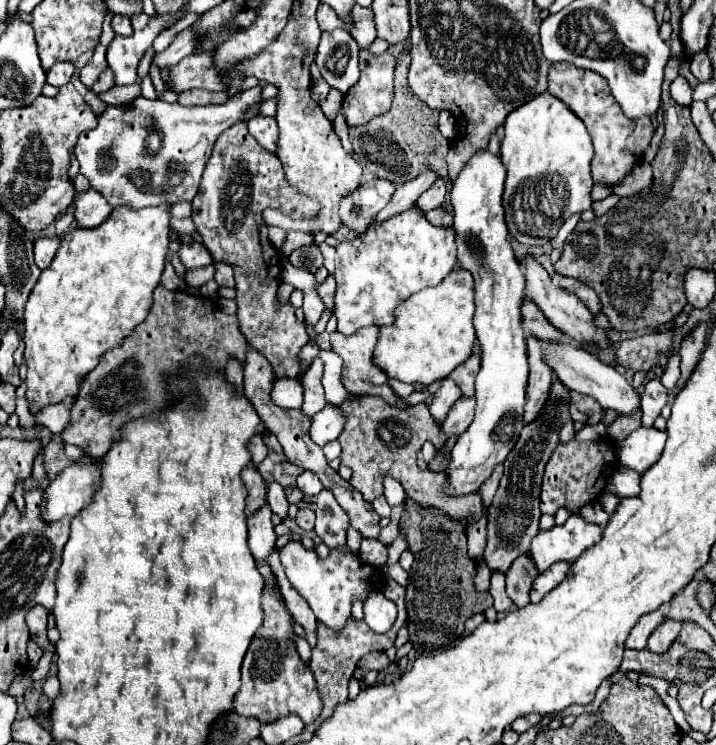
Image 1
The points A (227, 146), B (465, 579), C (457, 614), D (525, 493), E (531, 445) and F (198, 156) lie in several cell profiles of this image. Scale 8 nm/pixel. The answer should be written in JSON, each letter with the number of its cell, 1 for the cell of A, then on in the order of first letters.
{"A":1,"B":2,"C":2,"D":3,"E":3,"F":4}

